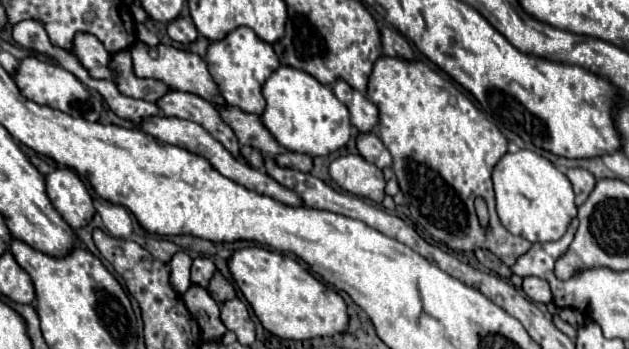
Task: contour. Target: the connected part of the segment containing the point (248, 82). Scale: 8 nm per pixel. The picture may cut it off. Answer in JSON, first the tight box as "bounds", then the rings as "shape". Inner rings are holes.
{"bounds":[207,27,279,115],"shape":[[[239,27],[233,33],[229,33],[225,39],[215,41],[207,49],[207,65],[213,81],[217,83],[223,99],[231,107],[239,107],[245,113],[261,115],[265,109],[263,99],[263,83],[271,77],[271,73],[279,67],[279,59],[273,51],[273,47],[265,41],[261,41],[253,29]]]}

